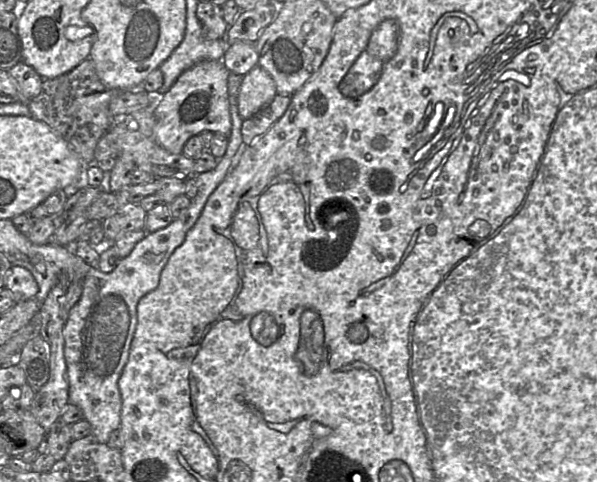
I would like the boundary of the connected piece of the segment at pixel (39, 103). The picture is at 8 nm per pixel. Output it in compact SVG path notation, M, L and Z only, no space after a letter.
M87 58L84 61L82 61L78 66L76 66L73 70L71 70L68 73L65 73L59 77L53 78L53 79L44 79L43 84L42 84L42 90L41 92L31 99L28 102L28 107L31 113L31 116L35 118L36 120L43 121L46 123L48 126L50 126L58 135L60 135L68 144L70 149L75 153L75 155L80 158L80 162L82 166L85 166L85 169L89 167L90 164L95 164L95 158L94 158L94 151L96 148L96 145L99 141L99 139L110 129L111 124L112 124L112 119L113 116L109 110L109 105L111 102L112 97L114 96L115 92L122 92L122 91L117 91L117 90L111 90L110 88L106 87L100 78L98 77L98 74L96 72L96 68L94 65L94 62L92 59Z

